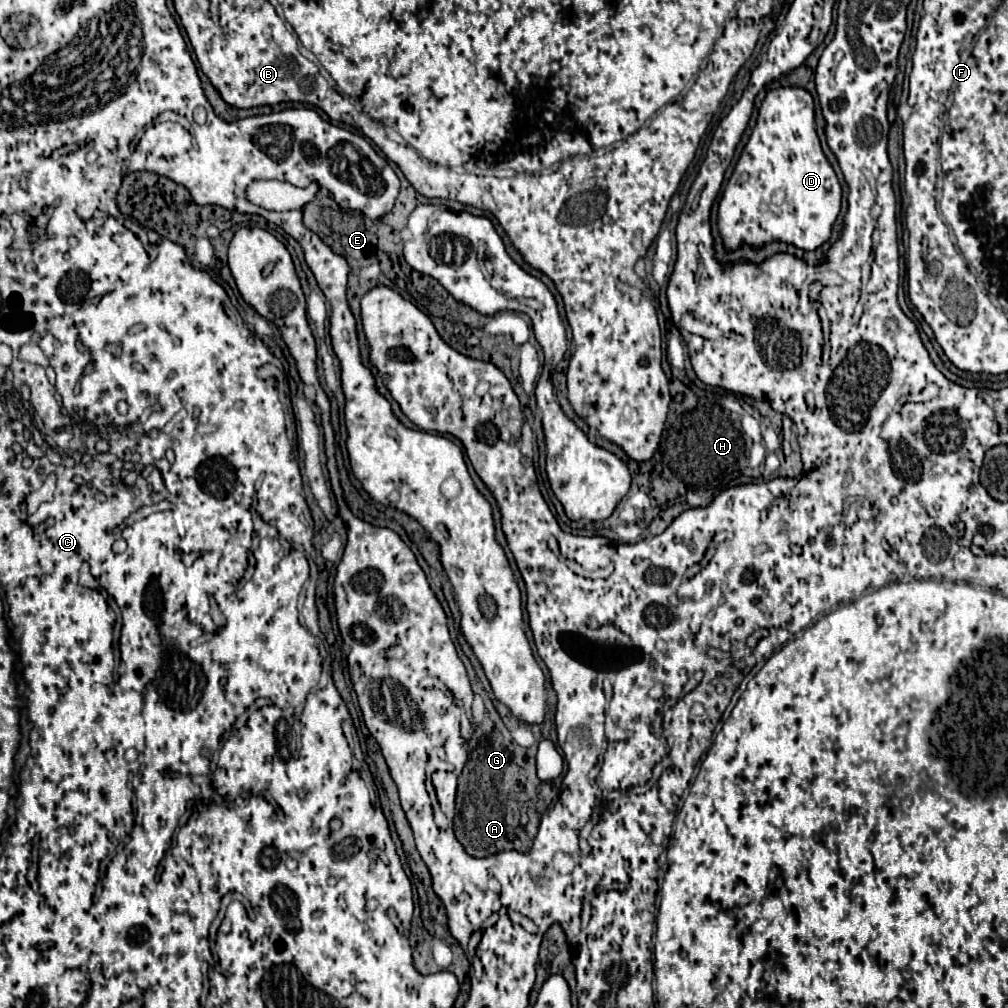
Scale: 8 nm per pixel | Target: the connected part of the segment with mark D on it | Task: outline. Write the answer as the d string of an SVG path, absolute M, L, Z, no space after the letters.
M803 86L769 90L749 142L719 200L719 236L727 252L735 252L743 244L759 250L771 242L795 244L795 248L815 252L831 238L833 224L841 212L841 194L837 174L821 150L815 126L815 102L809 90Z

